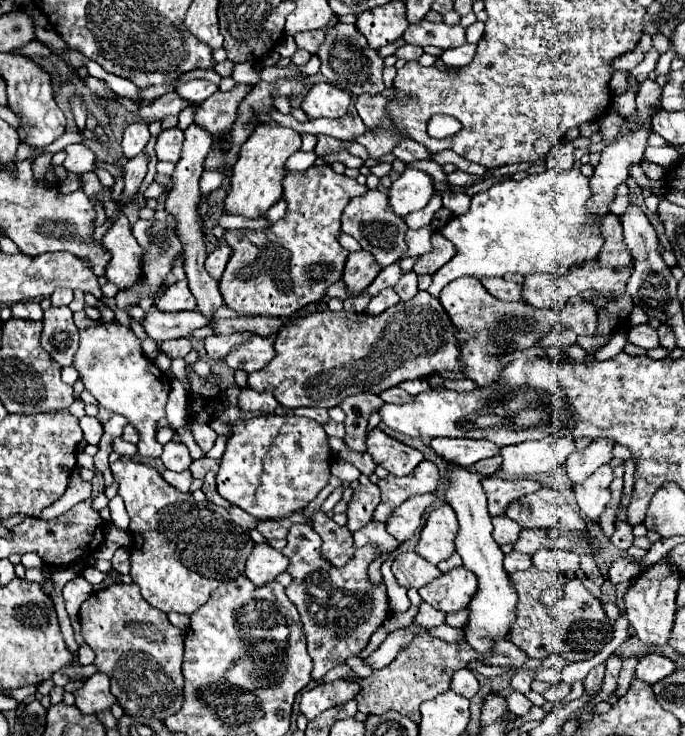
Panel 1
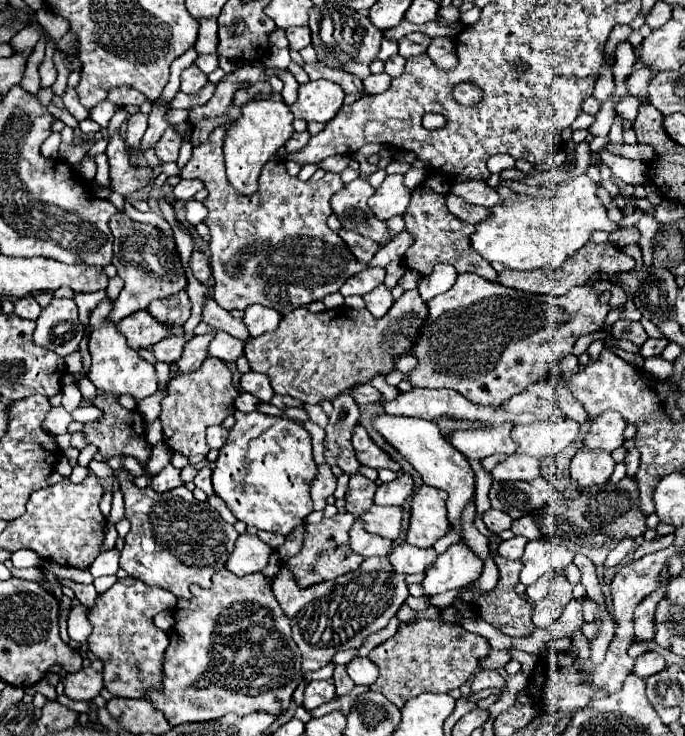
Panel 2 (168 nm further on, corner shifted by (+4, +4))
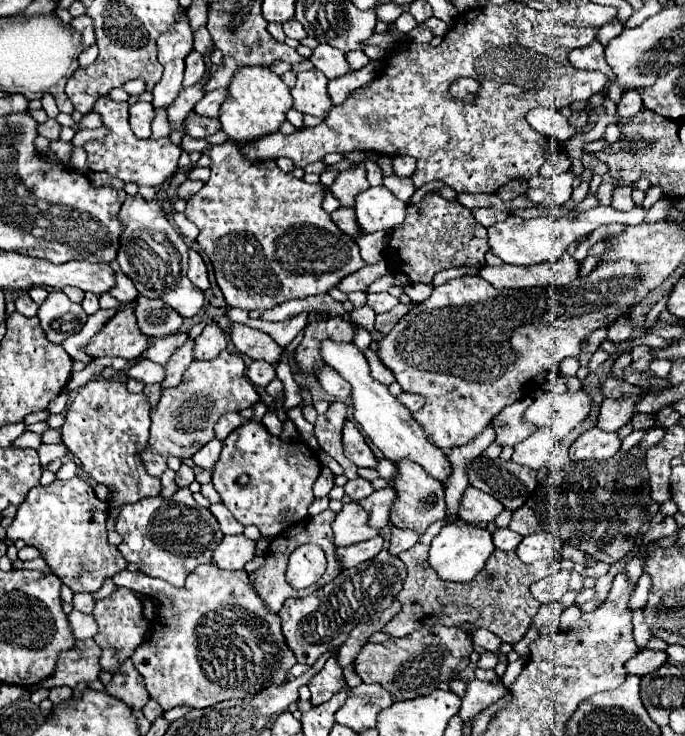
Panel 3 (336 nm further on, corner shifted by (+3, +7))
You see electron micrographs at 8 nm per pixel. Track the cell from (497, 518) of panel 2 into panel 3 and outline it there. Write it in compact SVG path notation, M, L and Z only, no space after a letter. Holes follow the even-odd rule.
M469 486L461 498L459 516L461 520L467 520L469 524L481 524L481 522L487 524L487 522L493 522L503 510L505 508L503 504L499 504L499 500Z

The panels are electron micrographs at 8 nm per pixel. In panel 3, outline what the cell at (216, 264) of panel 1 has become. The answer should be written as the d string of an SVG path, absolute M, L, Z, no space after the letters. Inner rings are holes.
M189 250L189 270L187 270L187 276L191 278L191 282L197 288L201 288L201 290L209 288L209 278L207 278L205 262L203 262L203 258L195 250Z

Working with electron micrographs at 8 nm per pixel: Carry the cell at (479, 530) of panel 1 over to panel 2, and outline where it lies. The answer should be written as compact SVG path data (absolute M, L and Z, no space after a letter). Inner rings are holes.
M386 411L372 415L374 429L420 473L424 483L430 483L434 487L440 487L448 493L446 505L448 505L448 521L450 525L460 533L460 513L474 495L474 471L468 465L468 459L456 451L440 433L438 427L434 427L432 421L424 421L418 417L404 417L404 415L390 415Z

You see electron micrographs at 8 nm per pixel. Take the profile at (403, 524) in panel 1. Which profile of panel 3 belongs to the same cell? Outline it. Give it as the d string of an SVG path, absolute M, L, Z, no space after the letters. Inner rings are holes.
M359 502L343 504L343 510L333 522L333 536L337 546L351 546L375 536L381 536L377 528L367 526L367 512Z

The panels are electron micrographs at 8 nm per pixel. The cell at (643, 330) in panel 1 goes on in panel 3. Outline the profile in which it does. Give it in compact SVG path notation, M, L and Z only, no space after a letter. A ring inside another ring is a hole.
M621 316L619 320L615 320L615 324L607 330L607 340L611 342L625 342L629 340L633 334L633 322L625 316Z

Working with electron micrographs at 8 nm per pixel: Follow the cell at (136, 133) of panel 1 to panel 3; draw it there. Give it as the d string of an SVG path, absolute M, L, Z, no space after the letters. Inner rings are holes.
M137 102L129 106L129 124L137 138L149 138L151 136L151 122L153 122L155 110L149 102Z

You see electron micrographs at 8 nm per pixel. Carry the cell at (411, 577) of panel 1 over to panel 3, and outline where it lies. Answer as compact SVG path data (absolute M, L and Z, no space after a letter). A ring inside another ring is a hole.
M391 528L391 548L389 552L393 556L399 556L401 552L409 550L415 546L415 542L419 542L419 534L413 530L399 530L399 528Z

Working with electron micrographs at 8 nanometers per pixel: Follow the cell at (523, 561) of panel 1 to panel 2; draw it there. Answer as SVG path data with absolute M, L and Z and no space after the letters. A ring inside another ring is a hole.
M512 537L510 541L502 541L498 545L498 553L506 559L520 559L522 557L522 551L526 547L526 539L522 537Z

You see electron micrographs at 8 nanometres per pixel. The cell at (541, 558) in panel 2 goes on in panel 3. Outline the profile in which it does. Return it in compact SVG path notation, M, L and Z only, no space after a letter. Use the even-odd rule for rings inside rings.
M535 532L523 538L517 548L517 556L523 564L533 564L537 560L561 560L563 540L551 532Z

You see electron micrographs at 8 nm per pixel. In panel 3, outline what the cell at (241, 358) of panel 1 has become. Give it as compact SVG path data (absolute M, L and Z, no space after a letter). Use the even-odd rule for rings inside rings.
M209 324L203 330L203 334L195 338L195 358L197 360L213 360L225 348L227 348L227 336L215 324Z

